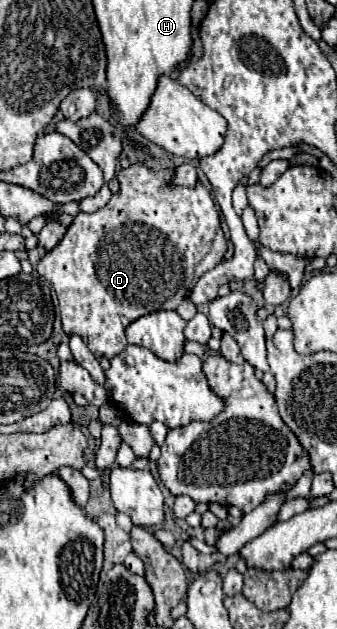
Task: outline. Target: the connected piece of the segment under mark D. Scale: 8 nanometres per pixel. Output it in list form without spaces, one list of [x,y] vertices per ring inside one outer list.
[[[130,165],[128,169],[122,169],[118,173],[118,181],[120,181],[120,191],[116,195],[112,195],[112,199],[98,211],[94,213],[78,213],[64,239],[52,249],[48,251],[40,263],[36,265],[38,273],[42,279],[50,281],[52,287],[56,289],[58,293],[58,301],[60,301],[60,315],[62,315],[62,329],[66,335],[78,335],[82,337],[82,341],[88,345],[88,349],[100,359],[100,357],[106,357],[106,359],[112,359],[116,357],[116,353],[122,353],[126,347],[128,347],[128,341],[124,337],[124,331],[126,327],[136,321],[136,317],[144,317],[148,313],[156,313],[156,311],[162,311],[162,309],[176,309],[186,297],[188,293],[192,291],[192,285],[196,285],[198,279],[207,271],[214,269],[226,255],[226,249],[228,249],[228,243],[226,243],[226,237],[220,229],[220,215],[214,207],[214,199],[210,195],[210,191],[204,187],[202,181],[198,181],[194,187],[172,187],[170,181],[172,181],[172,169],[160,169],[160,171],[152,171],[144,165]]]

